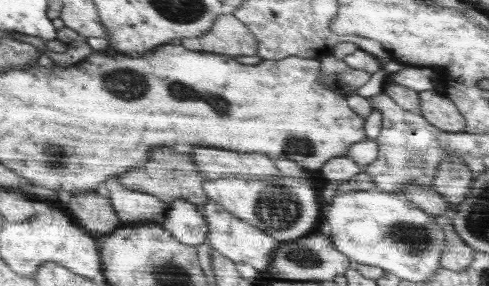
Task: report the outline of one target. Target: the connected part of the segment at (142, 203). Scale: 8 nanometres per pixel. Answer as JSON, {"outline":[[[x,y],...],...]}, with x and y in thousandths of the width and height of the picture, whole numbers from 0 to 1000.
{"outline":[[[219,629],[217,643],[225,671],[223,699],[249,787],[327,783],[335,745],[344,734],[346,710],[309,678],[268,664],[247,643],[227,643]]]}

